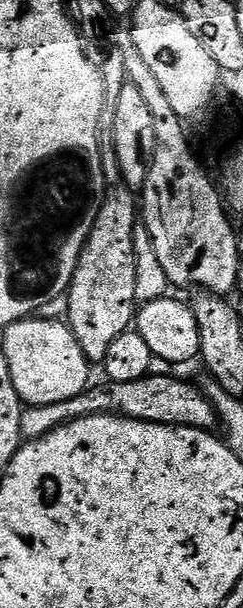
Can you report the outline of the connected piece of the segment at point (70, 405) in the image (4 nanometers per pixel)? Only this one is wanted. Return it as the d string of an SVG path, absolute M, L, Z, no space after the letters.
M150 375L143 379L135 379L131 383L115 383L106 380L105 385L94 384L84 389L75 399L67 399L63 403L50 405L31 405L21 414L22 438L42 437L64 425L67 421L83 419L100 413L112 413L119 417L130 417L136 421L159 423L160 425L182 425L194 429L213 431L218 428L217 413L213 405L205 398L204 392L177 377L156 377Z

